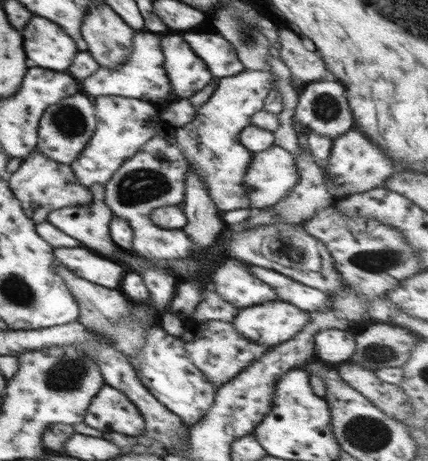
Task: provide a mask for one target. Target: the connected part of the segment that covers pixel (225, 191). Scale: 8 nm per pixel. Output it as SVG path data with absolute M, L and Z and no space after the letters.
M243 70L231 77L220 78L207 102L199 108L191 123L184 125L176 143L188 163L188 170L199 174L215 205L223 211L251 208L244 173L253 153L239 141L239 133L250 124L251 116L263 110L268 93L275 87L271 72Z

